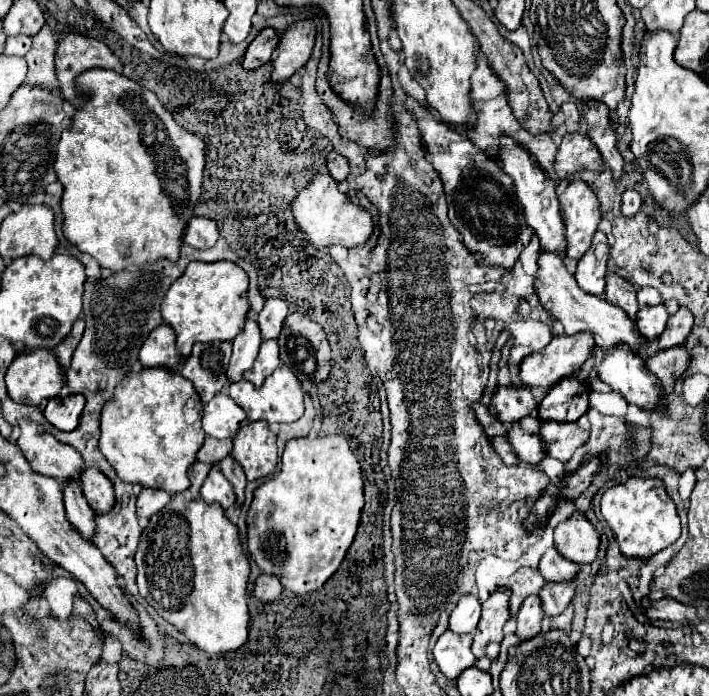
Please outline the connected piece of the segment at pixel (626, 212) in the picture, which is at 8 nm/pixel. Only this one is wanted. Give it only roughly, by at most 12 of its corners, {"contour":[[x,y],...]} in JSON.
{"contour":[[634,189],[622,194],[622,215],[633,216],[640,210],[642,198]]}

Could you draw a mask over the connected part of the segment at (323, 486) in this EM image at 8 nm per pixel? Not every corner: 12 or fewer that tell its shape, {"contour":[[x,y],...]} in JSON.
{"contour":[[340,434],[292,438],[248,552],[294,594],[342,564],[364,508]]}

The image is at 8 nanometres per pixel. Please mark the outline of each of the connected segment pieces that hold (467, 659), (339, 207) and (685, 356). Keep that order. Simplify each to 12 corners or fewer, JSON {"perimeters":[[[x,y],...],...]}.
{"perimeters":[[[446,630],[434,660],[448,680],[456,680],[476,658],[470,634]],[[330,174],[292,202],[304,236],[318,250],[368,242],[372,214]],[[684,346],[650,356],[648,370],[660,378],[664,394],[690,366]]]}

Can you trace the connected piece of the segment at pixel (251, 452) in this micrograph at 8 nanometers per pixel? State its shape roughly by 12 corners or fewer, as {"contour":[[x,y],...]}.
{"contour":[[248,422],[234,438],[232,456],[248,482],[278,468],[276,434]]}

